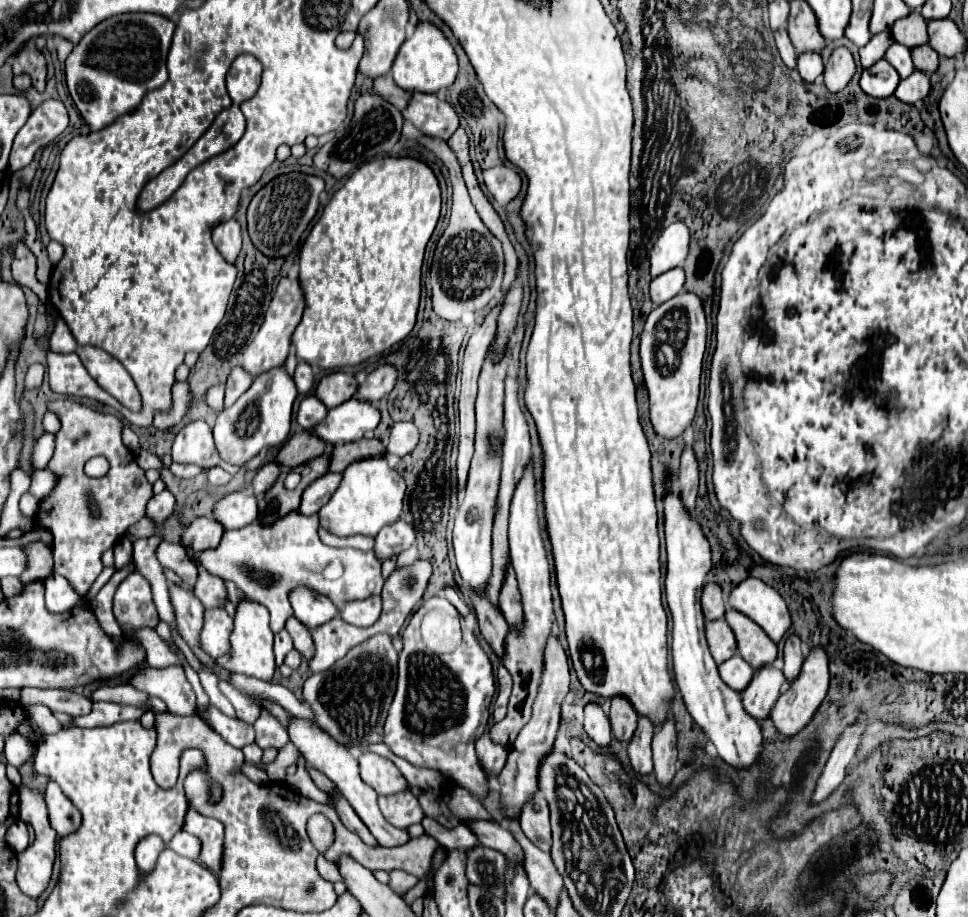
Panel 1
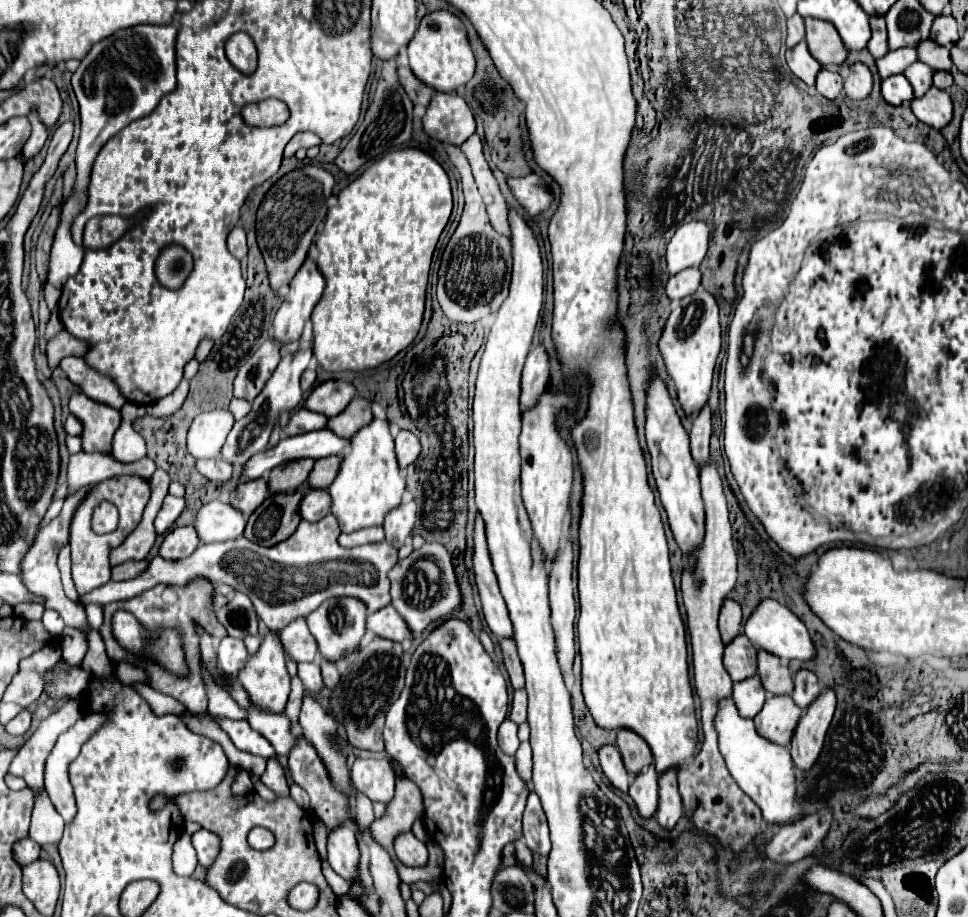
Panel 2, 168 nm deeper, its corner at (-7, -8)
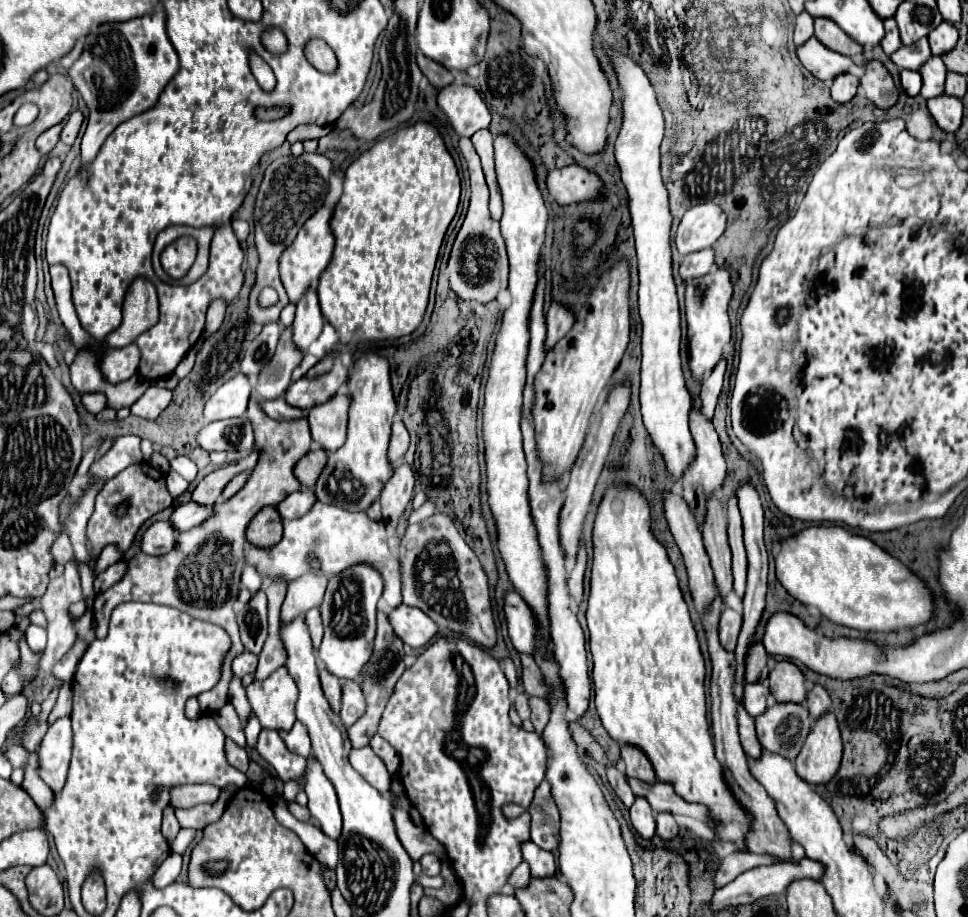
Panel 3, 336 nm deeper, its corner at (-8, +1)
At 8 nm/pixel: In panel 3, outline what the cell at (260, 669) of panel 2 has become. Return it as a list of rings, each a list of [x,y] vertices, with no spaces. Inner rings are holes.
[[[282,665],[270,673],[264,681],[254,679],[246,687],[246,695],[252,707],[252,713],[260,719],[262,727],[268,729],[290,729],[296,721],[296,683],[288,675],[288,669]]]

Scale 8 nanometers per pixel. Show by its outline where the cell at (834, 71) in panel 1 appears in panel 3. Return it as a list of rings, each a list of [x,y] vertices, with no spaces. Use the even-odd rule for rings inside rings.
[[[880,61],[866,63],[866,71],[860,77],[860,87],[864,89],[866,97],[882,109],[892,107],[898,99],[898,91],[894,87],[894,81]]]

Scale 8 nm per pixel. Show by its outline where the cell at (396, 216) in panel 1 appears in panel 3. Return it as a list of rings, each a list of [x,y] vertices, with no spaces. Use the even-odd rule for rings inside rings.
[[[416,123],[410,127],[404,127],[392,135],[388,135],[386,139],[378,141],[374,147],[370,147],[368,151],[364,151],[348,169],[344,175],[344,191],[340,195],[340,201],[336,203],[332,221],[330,221],[330,231],[334,235],[334,251],[332,251],[332,261],[326,267],[326,271],[320,277],[320,285],[318,285],[318,299],[320,299],[320,309],[324,319],[336,329],[336,333],[340,335],[340,343],[342,345],[358,345],[362,341],[384,341],[384,339],[398,339],[404,335],[410,335],[414,329],[418,329],[418,325],[422,323],[426,305],[428,305],[428,291],[430,291],[430,281],[432,281],[432,273],[434,273],[434,265],[438,259],[438,249],[440,243],[444,239],[444,233],[452,221],[452,217],[456,215],[458,209],[458,201],[460,201],[460,177],[454,165],[454,159],[450,157],[440,133],[428,125],[428,123]]]

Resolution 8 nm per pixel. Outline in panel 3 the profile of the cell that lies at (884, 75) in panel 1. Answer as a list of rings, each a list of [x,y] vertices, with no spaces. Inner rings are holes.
[[[900,71],[900,85],[906,91],[906,95],[914,97],[914,95],[918,95],[918,91],[922,87],[922,77],[918,71]]]

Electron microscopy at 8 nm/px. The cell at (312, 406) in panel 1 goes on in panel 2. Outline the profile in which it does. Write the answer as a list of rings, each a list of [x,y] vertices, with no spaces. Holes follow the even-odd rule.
[[[299,408],[295,412],[289,414],[283,432],[287,436],[297,436],[303,432],[313,432],[313,430],[321,430],[327,424],[327,416],[311,412],[307,408]]]

